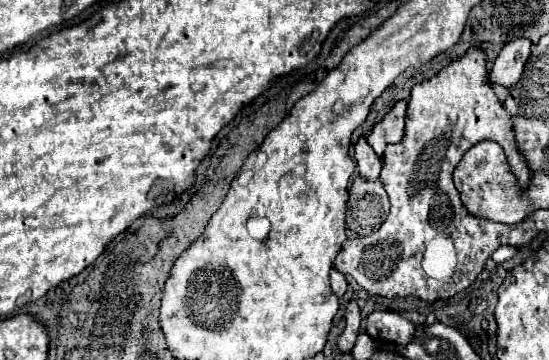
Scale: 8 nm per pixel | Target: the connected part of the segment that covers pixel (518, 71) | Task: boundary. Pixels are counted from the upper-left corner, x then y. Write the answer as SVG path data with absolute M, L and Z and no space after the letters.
M526 38L508 42L500 50L498 58L494 60L492 70L488 72L488 82L492 86L506 86L506 88L514 86L522 76L524 64L530 56L530 48L532 48L532 42Z

